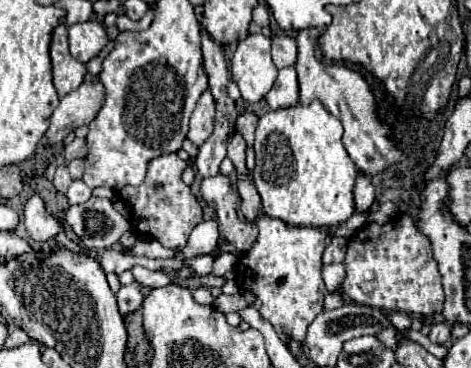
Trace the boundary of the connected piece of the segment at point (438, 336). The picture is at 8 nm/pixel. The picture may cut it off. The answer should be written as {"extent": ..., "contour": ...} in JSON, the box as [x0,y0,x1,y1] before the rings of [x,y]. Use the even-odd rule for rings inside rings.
{"extent":[428,322,450,344],"contour":[[[440,322],[440,324],[432,324],[432,330],[430,330],[430,336],[428,336],[434,344],[444,344],[448,338],[450,338],[450,326],[446,322]]]}

